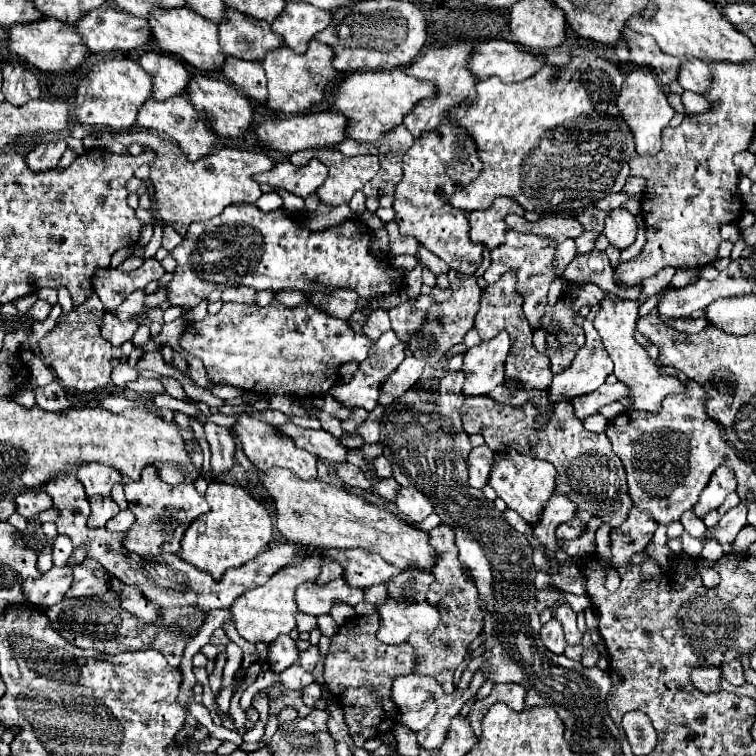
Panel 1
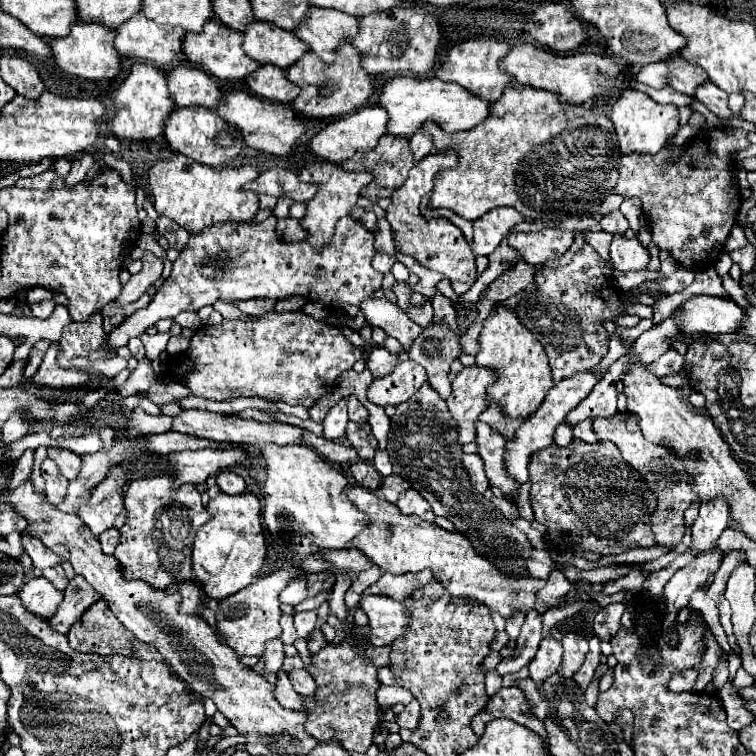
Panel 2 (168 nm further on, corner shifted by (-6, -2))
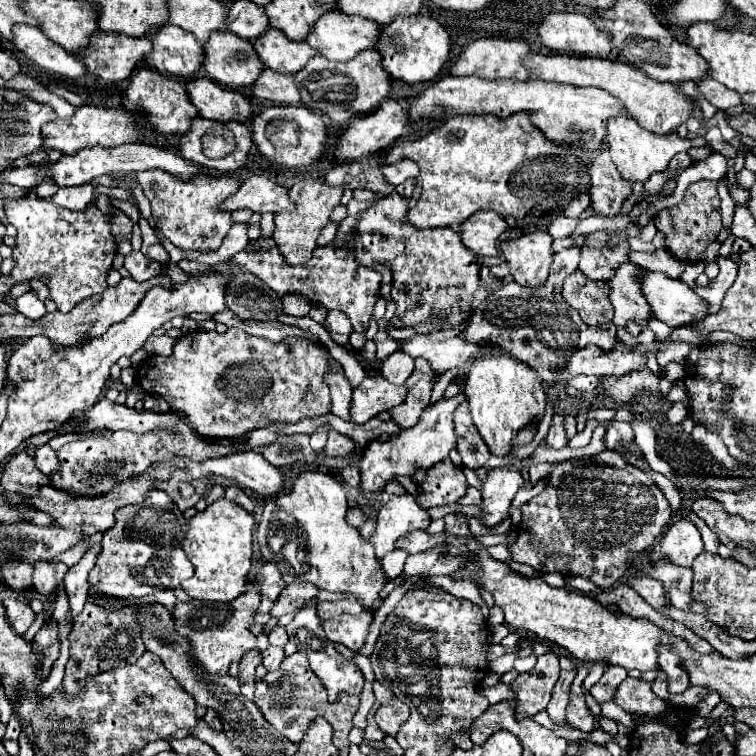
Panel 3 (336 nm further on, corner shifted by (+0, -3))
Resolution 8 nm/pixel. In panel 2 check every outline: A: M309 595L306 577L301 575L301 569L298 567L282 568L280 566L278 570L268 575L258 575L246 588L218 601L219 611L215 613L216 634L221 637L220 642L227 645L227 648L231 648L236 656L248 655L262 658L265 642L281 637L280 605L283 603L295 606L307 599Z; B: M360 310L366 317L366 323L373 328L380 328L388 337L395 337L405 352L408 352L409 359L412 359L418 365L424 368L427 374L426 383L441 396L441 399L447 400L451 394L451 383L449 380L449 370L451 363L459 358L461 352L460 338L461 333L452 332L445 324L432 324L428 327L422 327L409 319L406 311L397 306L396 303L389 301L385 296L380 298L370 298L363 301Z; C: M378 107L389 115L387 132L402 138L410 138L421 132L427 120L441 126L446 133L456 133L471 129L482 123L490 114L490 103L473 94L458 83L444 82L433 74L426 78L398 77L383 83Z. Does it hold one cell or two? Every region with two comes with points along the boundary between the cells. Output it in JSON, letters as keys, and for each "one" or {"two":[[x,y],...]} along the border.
{"A":{"two":[[300,574],[292,579],[278,595],[281,603]]},"B":{"two":[[426,328],[410,345],[408,351]]},"C":"one"}

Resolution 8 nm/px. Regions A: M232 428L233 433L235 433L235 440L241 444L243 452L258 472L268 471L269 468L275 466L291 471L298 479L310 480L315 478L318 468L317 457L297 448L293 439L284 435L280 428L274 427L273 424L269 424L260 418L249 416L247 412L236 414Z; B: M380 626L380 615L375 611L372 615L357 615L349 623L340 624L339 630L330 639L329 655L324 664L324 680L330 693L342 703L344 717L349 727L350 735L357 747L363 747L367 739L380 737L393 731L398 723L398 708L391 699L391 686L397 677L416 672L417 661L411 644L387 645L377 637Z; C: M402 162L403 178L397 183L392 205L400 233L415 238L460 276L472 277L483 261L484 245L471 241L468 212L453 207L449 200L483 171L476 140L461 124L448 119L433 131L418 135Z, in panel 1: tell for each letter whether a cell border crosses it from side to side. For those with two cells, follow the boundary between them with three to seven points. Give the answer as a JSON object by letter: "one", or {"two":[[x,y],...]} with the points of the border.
{"A":"one","B":"one","C":"one"}

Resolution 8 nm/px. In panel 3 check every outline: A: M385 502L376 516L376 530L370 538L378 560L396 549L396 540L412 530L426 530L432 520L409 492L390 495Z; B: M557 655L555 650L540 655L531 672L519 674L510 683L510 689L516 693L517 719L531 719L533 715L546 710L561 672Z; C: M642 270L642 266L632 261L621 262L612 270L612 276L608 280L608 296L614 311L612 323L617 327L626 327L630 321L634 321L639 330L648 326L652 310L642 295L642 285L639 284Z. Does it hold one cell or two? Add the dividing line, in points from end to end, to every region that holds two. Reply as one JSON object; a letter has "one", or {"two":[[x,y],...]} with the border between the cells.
{"A":"one","B":"one","C":"one"}

